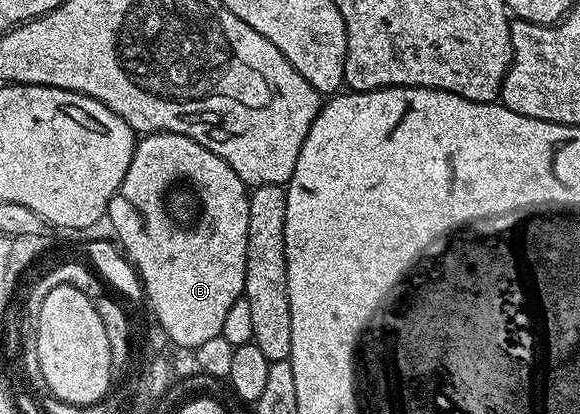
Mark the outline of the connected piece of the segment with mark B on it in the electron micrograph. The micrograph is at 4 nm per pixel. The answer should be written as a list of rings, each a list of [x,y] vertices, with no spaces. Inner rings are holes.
[[[151,132],[136,141],[131,166],[127,166],[127,174],[109,203],[107,220],[117,231],[116,243],[136,268],[144,285],[148,307],[160,313],[169,334],[181,344],[199,347],[203,342],[220,336],[227,310],[242,299],[248,217],[247,186],[239,174],[219,158],[219,154],[211,154],[211,150],[183,134]]]

